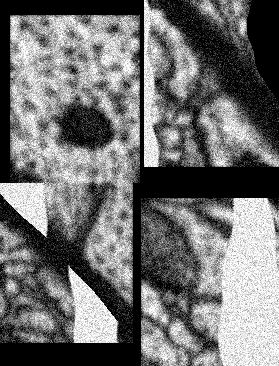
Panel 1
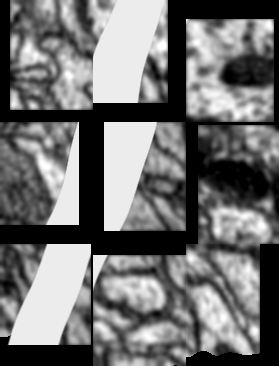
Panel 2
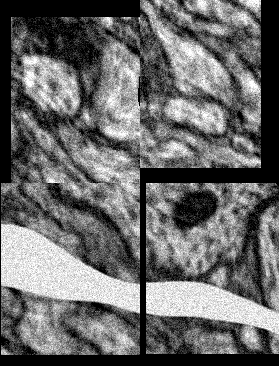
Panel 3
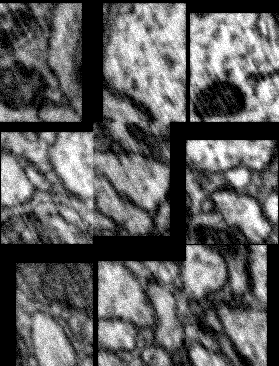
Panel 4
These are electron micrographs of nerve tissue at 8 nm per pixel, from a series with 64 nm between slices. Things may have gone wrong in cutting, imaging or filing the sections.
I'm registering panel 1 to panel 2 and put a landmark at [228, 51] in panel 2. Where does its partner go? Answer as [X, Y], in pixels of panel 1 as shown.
[56, 102]

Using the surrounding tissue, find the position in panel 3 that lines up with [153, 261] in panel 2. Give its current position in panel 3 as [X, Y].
[220, 86]

